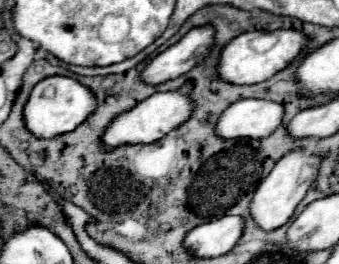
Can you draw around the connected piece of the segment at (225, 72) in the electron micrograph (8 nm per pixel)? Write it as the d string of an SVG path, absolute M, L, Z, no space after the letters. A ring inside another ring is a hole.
M280 28L274 32L256 30L256 32L240 34L228 46L224 46L220 54L220 62L218 62L218 74L222 74L226 82L234 82L234 84L264 82L272 78L276 72L288 68L294 62L294 58L306 48L308 40L310 38L304 32L294 30L294 28Z

